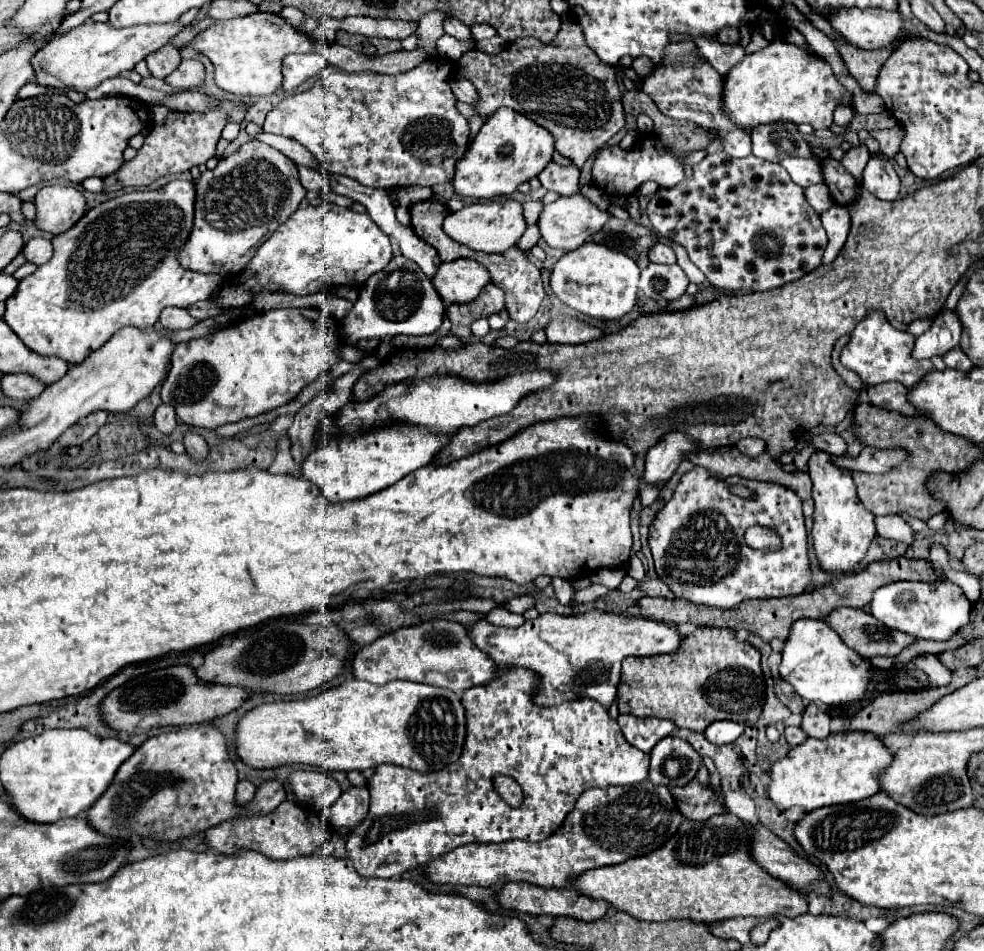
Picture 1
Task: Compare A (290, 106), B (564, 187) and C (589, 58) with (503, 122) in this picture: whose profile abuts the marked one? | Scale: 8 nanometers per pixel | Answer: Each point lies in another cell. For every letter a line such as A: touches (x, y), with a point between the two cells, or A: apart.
A: touches (458, 160)
B: touches (544, 168)
C: touches (528, 119)

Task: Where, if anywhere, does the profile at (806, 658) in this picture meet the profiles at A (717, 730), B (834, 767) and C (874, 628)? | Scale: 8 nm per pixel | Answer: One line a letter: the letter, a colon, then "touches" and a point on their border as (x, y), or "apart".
A: apart
B: apart
C: touches (843, 641)

